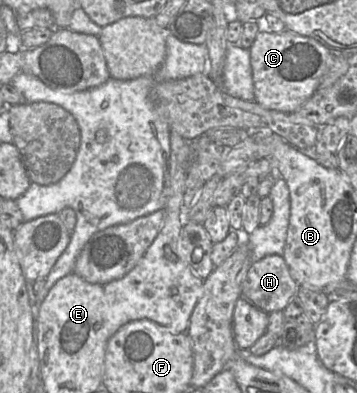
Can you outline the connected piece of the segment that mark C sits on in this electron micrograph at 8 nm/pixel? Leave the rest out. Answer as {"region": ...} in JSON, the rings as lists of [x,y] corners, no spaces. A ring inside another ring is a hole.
{"region":[[[289,30],[258,32],[249,52],[255,102],[282,113],[294,113],[309,100],[332,65],[332,54],[325,46]]]}

